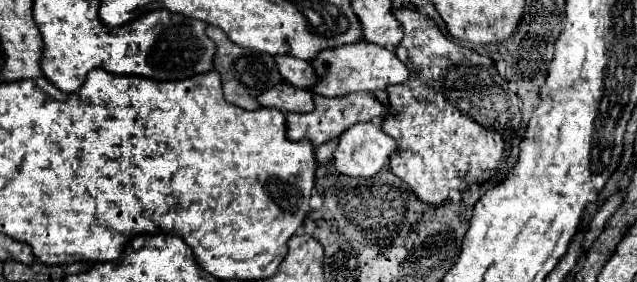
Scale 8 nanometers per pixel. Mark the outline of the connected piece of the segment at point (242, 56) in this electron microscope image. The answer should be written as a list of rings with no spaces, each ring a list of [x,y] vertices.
[[[208,25],[208,33],[218,45],[214,65],[222,75],[222,89],[224,89],[226,101],[230,101],[232,105],[238,105],[242,109],[260,109],[262,105],[258,103],[258,95],[262,95],[264,91],[272,89],[278,83],[282,83],[282,75],[280,75],[280,71],[276,67],[274,57],[268,55],[268,53],[252,51],[252,49],[242,49],[240,45],[232,43],[226,37],[226,33],[222,29],[218,29],[218,27]]]

